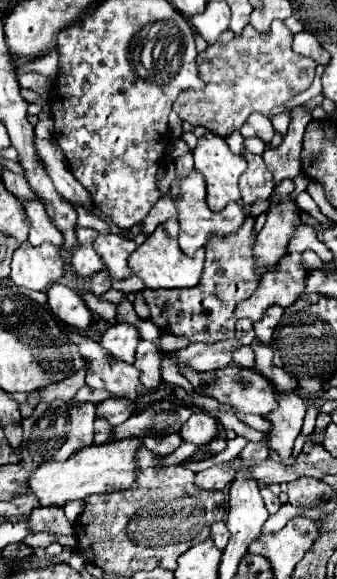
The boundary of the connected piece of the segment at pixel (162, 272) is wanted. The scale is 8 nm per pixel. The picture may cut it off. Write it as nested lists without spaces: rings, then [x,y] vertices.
[[[169,219],[165,223],[161,223],[143,245],[139,245],[131,257],[129,257],[129,267],[131,271],[141,277],[145,281],[145,285],[149,289],[179,289],[179,287],[195,287],[195,283],[199,283],[201,279],[201,271],[203,271],[203,259],[205,259],[205,249],[199,249],[195,253],[195,257],[187,257],[183,255],[183,251],[179,251],[177,245],[177,231],[179,231],[179,223],[177,219]]]

